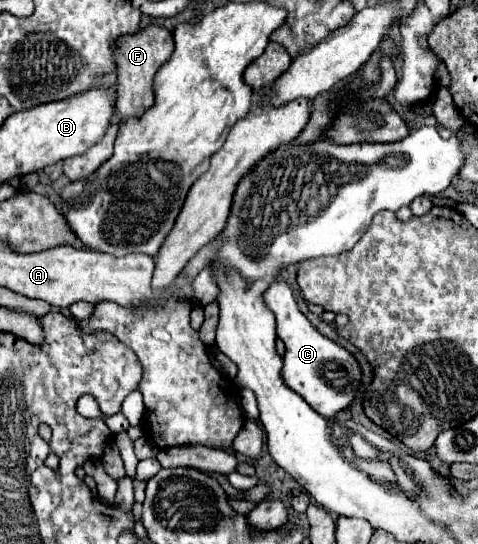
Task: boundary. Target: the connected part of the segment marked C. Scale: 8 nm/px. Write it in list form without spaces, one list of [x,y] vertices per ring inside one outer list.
[[[277,276],[269,288],[263,292],[265,306],[277,318],[277,336],[285,342],[285,356],[283,356],[283,380],[293,388],[299,396],[315,408],[317,414],[325,418],[337,416],[341,410],[349,408],[359,392],[361,386],[361,366],[351,352],[347,352],[337,342],[323,336],[299,310],[293,288],[287,280]]]

